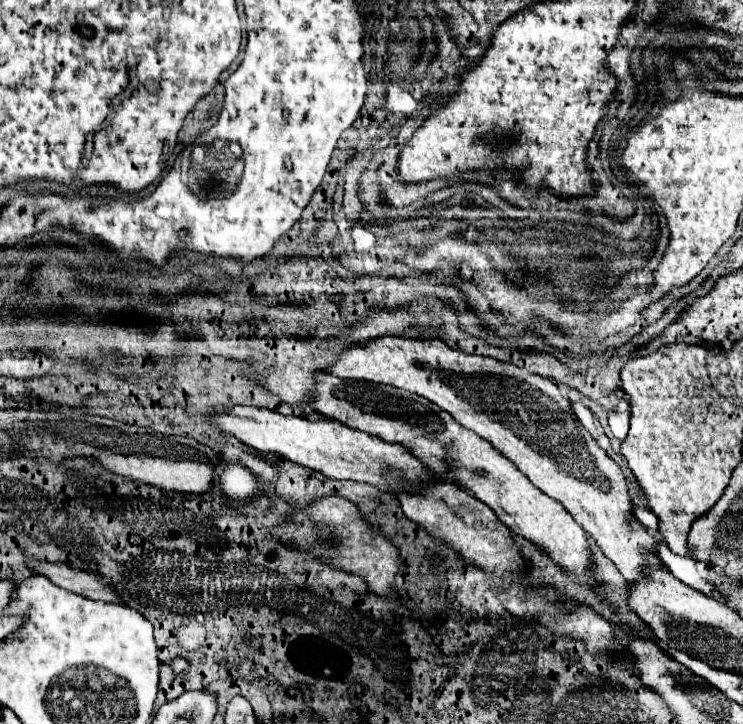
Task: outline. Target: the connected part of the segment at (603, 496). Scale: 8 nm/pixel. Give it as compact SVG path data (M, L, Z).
M387 335L377 341L371 341L367 345L353 345L341 349L341 357L337 363L329 365L325 369L331 375L337 377L349 377L349 379L361 379L369 383L383 383L391 385L415 395L421 395L429 399L431 403L439 405L443 411L451 413L451 417L463 425L465 429L475 431L479 437L489 441L503 457L507 457L535 487L557 499L575 515L575 521L581 523L581 527L597 541L597 545L603 549L603 553L617 565L617 569L625 575L629 581L639 581L645 575L645 569L651 565L651 557L655 555L659 563L663 565L657 549L657 539L651 537L645 527L637 523L633 517L633 503L631 495L627 491L625 477L619 469L619 465L609 459L609 455L597 445L597 441L591 437L591 433L581 425L581 421L575 417L569 399L559 391L559 387L539 375L529 373L527 369L515 367L511 363L501 363L491 357L479 357L479 355L463 355L463 351L451 351L443 341L423 341L409 339L401 335Z

